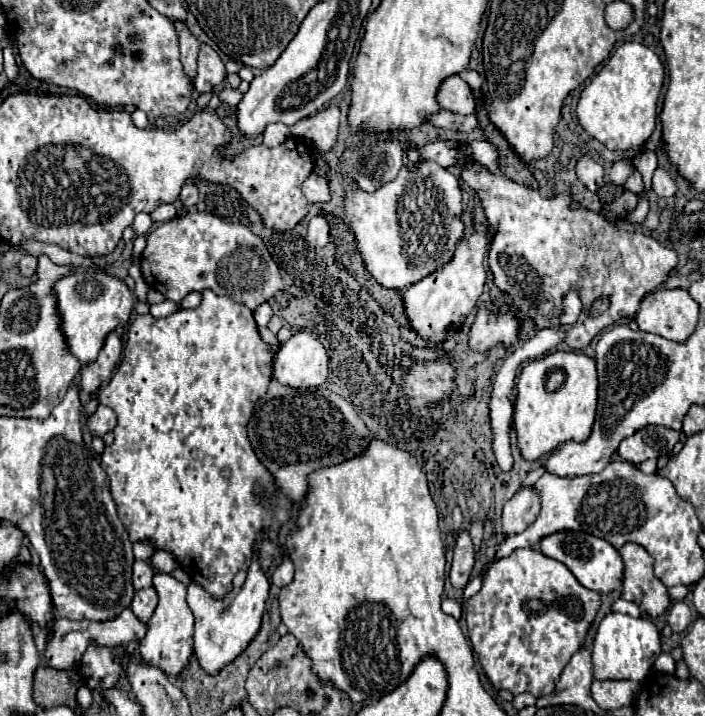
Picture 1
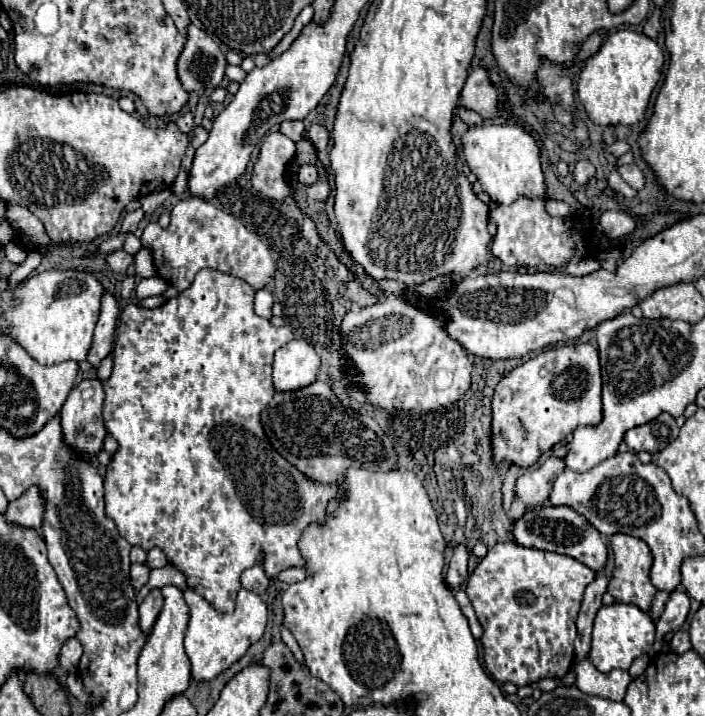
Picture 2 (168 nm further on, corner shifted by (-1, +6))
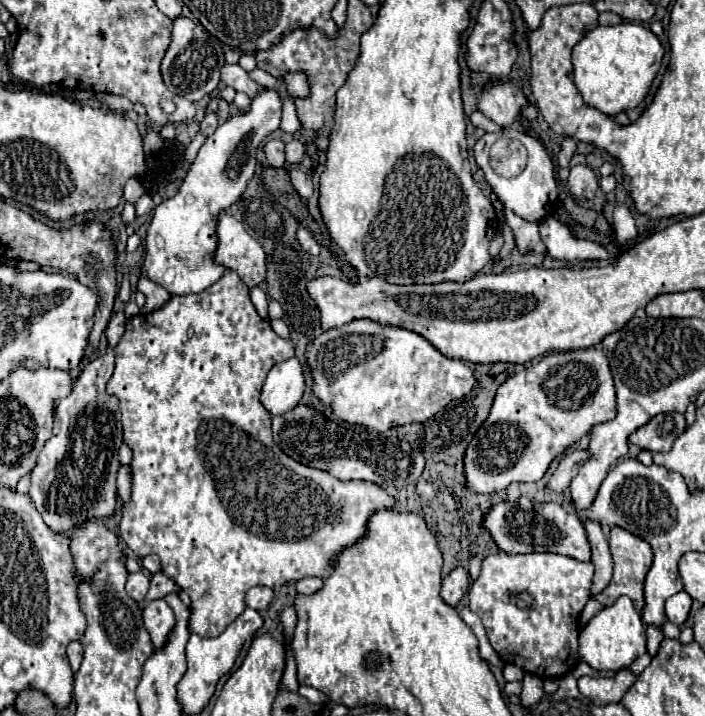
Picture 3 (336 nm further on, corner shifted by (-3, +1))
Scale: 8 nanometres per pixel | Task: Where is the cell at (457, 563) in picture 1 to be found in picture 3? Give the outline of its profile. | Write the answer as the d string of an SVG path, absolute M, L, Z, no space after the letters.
M457 566L447 578L443 578L441 598L443 598L445 604L457 608L459 602L463 602L467 590L469 590L469 574L467 574L465 568Z

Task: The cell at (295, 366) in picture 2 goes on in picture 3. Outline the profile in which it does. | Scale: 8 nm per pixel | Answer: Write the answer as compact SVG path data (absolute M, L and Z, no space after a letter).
M289 358L271 368L263 388L261 388L261 404L267 408L271 416L281 416L299 404L303 396L305 380L303 366L297 358Z

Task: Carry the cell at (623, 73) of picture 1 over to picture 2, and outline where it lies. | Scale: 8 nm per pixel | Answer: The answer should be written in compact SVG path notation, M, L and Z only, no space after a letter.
M619 29L611 33L601 49L587 59L579 81L577 95L589 119L599 127L627 125L633 127L643 121L651 93L661 77L665 57L661 47L643 33Z

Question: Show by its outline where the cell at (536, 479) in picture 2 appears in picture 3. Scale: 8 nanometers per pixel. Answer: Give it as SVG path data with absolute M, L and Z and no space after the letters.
M573 450L569 452L557 466L557 470L553 472L551 480L549 480L549 488L557 490L557 492L565 492L571 484L571 480L575 478L575 474L579 472L579 468L583 466L585 460L589 460L591 454L587 450Z

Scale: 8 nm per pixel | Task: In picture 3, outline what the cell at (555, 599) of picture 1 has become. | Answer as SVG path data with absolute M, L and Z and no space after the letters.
M497 552L483 560L481 576L469 588L467 606L481 618L493 650L505 664L515 664L539 678L557 678L579 662L579 614L591 598L591 578L591 562L549 552Z

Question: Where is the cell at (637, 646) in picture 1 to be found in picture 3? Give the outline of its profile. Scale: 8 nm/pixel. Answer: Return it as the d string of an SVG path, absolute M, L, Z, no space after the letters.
M619 596L615 604L603 608L587 626L581 628L579 634L579 656L593 670L621 670L627 668L637 656L645 654L645 626L641 622L641 614L633 608L633 602L627 596Z

